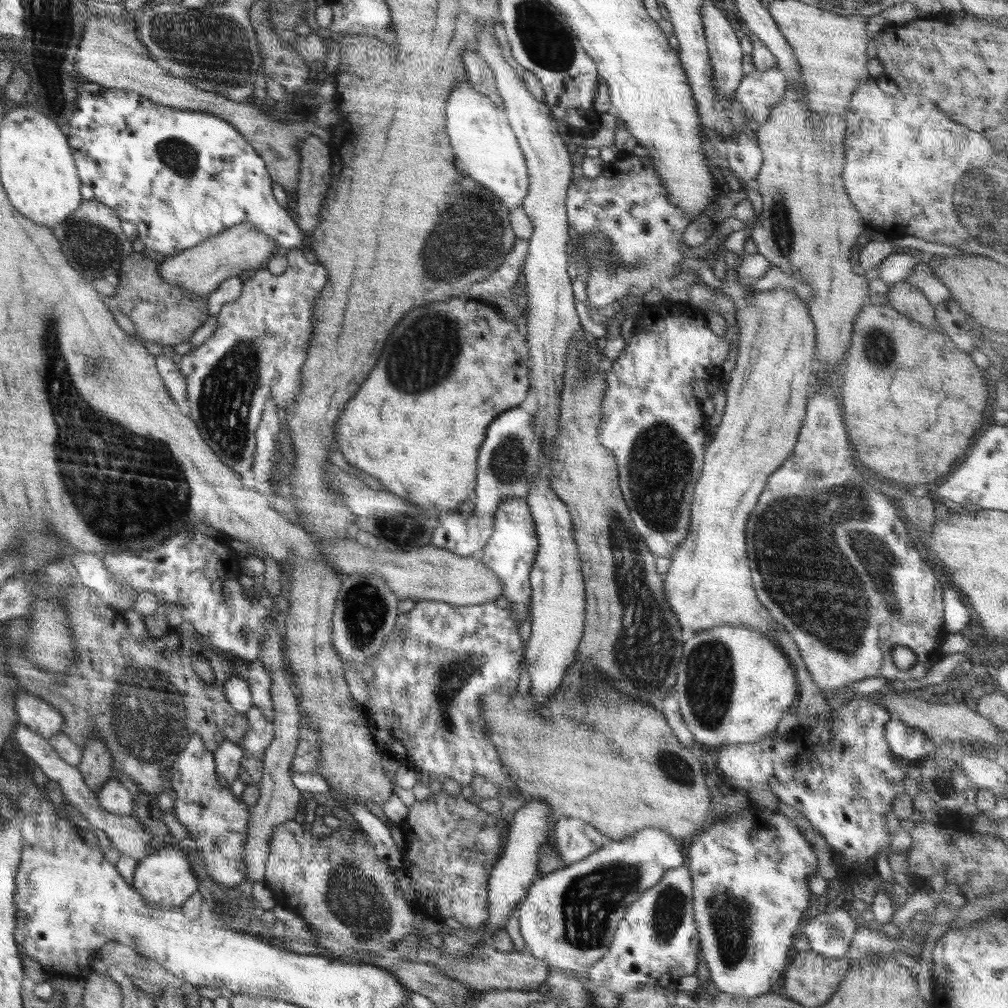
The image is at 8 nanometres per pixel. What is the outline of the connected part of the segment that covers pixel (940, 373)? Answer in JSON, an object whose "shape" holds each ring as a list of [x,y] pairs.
{"shape":[[[869,302],[860,308],[854,319],[845,372],[846,368],[848,374],[843,375],[839,399],[848,438],[858,446],[858,458],[886,478],[906,484],[934,482],[964,454],[972,434],[984,420],[988,386],[972,358],[958,350],[946,333],[928,329],[888,305],[875,306]]]}

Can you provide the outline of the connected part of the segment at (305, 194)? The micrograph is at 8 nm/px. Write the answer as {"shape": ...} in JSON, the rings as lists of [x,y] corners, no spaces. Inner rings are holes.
{"shape":[[[308,134],[300,149],[300,167],[298,168],[298,186],[292,206],[292,217],[304,236],[308,236],[321,222],[319,217],[322,200],[330,186],[332,160],[329,145],[322,143],[317,135]]]}

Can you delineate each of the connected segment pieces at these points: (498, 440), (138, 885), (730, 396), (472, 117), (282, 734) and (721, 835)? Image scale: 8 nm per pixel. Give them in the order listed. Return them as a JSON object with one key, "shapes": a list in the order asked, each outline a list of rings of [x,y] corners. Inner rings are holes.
{"shapes":[[[[529,389],[520,406],[510,408],[494,418],[486,430],[486,438],[478,448],[477,477],[474,492],[475,506],[470,515],[442,514],[438,526],[431,530],[430,544],[450,550],[460,556],[480,553],[495,529],[498,504],[504,500],[524,499],[529,496],[532,478],[540,470],[540,443],[532,429],[532,414],[536,410],[536,393]]],[[[170,845],[160,848],[158,852],[148,855],[143,861],[137,863],[132,885],[136,891],[143,894],[146,902],[168,909],[180,907],[185,900],[198,891],[196,871],[192,869],[188,855],[182,850],[176,850],[176,846]]],[[[780,289],[757,292],[752,297],[752,300],[748,300],[748,302],[742,299],[735,306],[732,320],[738,326],[739,352],[734,370],[725,379],[728,385],[727,390],[725,390],[725,412],[720,420],[718,430],[714,432],[714,440],[707,446],[706,453],[704,453],[702,474],[700,475],[700,479],[698,479],[698,483],[696,483],[692,509],[690,509],[690,518],[692,518],[690,519],[690,527],[688,527],[686,537],[680,541],[678,547],[674,548],[674,553],[670,556],[672,561],[666,572],[666,578],[664,578],[664,596],[666,596],[666,602],[668,602],[670,610],[674,612],[674,616],[678,618],[678,622],[680,622],[682,628],[692,628],[694,632],[700,632],[700,630],[708,630],[708,628],[714,628],[724,624],[738,625],[754,629],[764,636],[768,636],[771,642],[778,644],[778,638],[776,636],[777,630],[784,630],[784,628],[781,623],[776,622],[770,616],[770,613],[762,606],[762,603],[756,597],[756,593],[754,593],[753,580],[751,579],[751,570],[747,557],[745,530],[748,517],[758,504],[760,494],[764,490],[764,485],[766,485],[768,477],[772,472],[778,470],[782,466],[782,463],[792,455],[794,445],[796,445],[796,441],[798,440],[798,435],[800,434],[800,429],[806,416],[807,402],[811,393],[809,386],[815,370],[813,357],[816,350],[816,330],[814,330],[814,322],[812,322],[810,314],[808,314],[808,308],[806,308],[804,301],[800,300],[796,294]]],[[[467,77],[456,84],[452,96],[448,96],[446,118],[450,144],[458,156],[458,171],[490,189],[506,209],[511,211],[520,207],[529,186],[526,159],[505,113],[496,108],[496,102],[474,88]]],[[[272,610],[268,613],[266,626],[268,633],[264,633],[262,643],[260,643],[260,653],[257,660],[264,664],[264,668],[270,670],[270,678],[272,678],[271,694],[273,701],[273,710],[275,711],[275,720],[273,723],[274,739],[268,745],[264,759],[262,759],[263,776],[258,786],[260,788],[260,797],[256,801],[256,805],[250,807],[250,819],[248,819],[248,829],[246,829],[243,841],[244,850],[244,874],[246,874],[246,882],[254,884],[254,882],[264,880],[266,872],[266,859],[268,858],[268,844],[274,827],[288,821],[294,820],[298,810],[306,809],[301,802],[301,791],[294,786],[290,777],[290,767],[293,762],[296,748],[299,744],[299,721],[300,712],[298,712],[297,694],[292,689],[292,682],[286,676],[286,668],[284,668],[284,658],[282,656],[282,642],[280,636],[280,624],[285,624],[285,619],[278,617],[278,613]]],[[[750,801],[750,806],[739,814],[732,813],[731,817],[728,815],[723,820],[711,819],[707,826],[704,826],[704,829],[693,838],[692,844],[690,844],[689,849],[685,850],[685,853],[688,856],[687,868],[690,876],[692,876],[694,922],[698,928],[701,951],[709,968],[713,984],[718,988],[718,991],[737,997],[755,997],[773,991],[777,981],[784,976],[785,966],[788,964],[788,950],[790,950],[790,946],[795,944],[792,936],[794,936],[796,929],[801,926],[799,923],[803,918],[804,910],[810,906],[811,891],[808,888],[808,882],[810,882],[810,876],[816,874],[816,870],[818,870],[818,857],[816,857],[814,847],[809,844],[809,841],[798,831],[798,827],[786,815]]]]}

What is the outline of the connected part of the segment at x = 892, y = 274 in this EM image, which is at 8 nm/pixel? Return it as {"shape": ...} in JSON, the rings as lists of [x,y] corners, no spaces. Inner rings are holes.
{"shape":[[[913,250],[904,254],[890,254],[882,264],[878,266],[878,280],[895,283],[904,281],[918,263],[927,261],[928,255],[924,252]]]}

